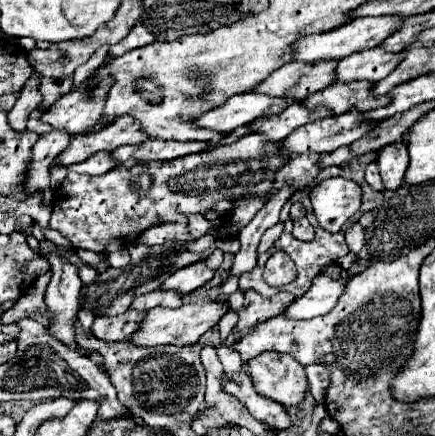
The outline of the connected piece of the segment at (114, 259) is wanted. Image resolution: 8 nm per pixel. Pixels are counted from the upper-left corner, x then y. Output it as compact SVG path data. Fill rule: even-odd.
M119 250L119 252L115 252L115 254L109 254L107 258L109 258L109 264L111 264L113 268L123 268L123 266L129 264L129 252L127 252L127 250Z

